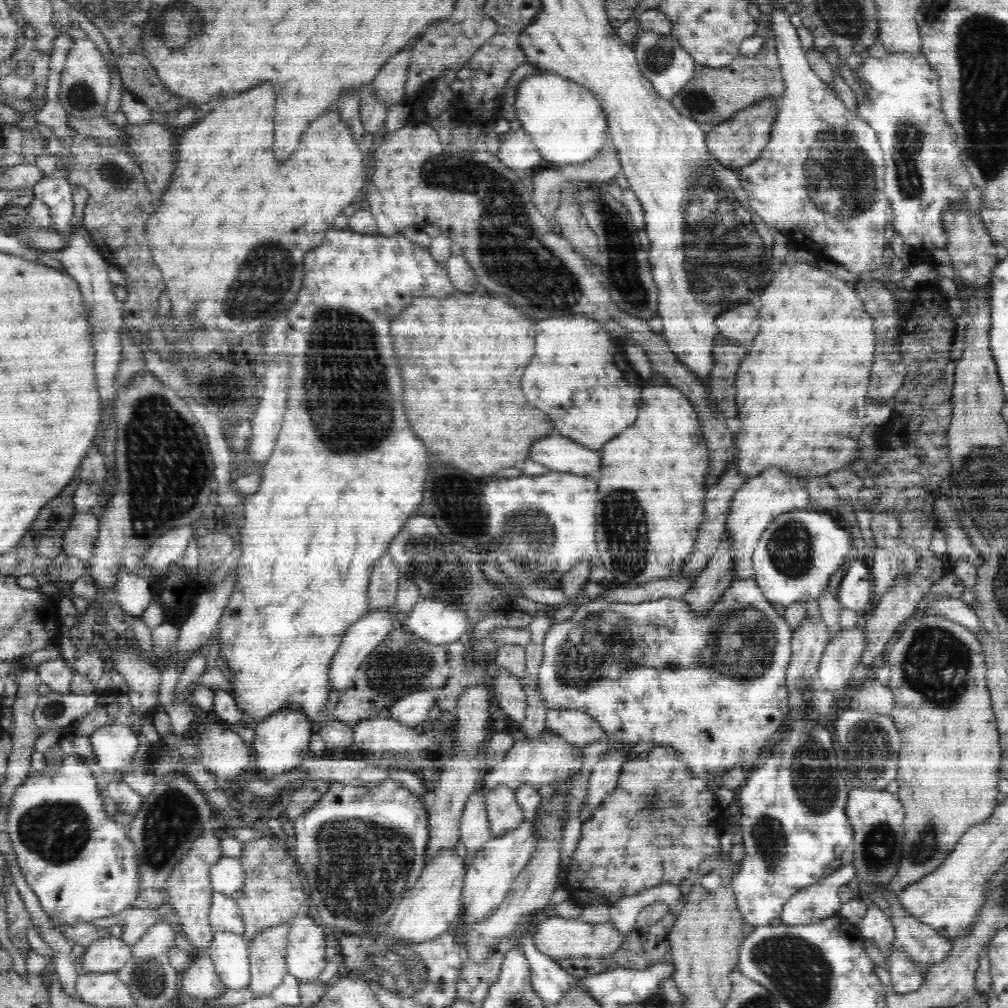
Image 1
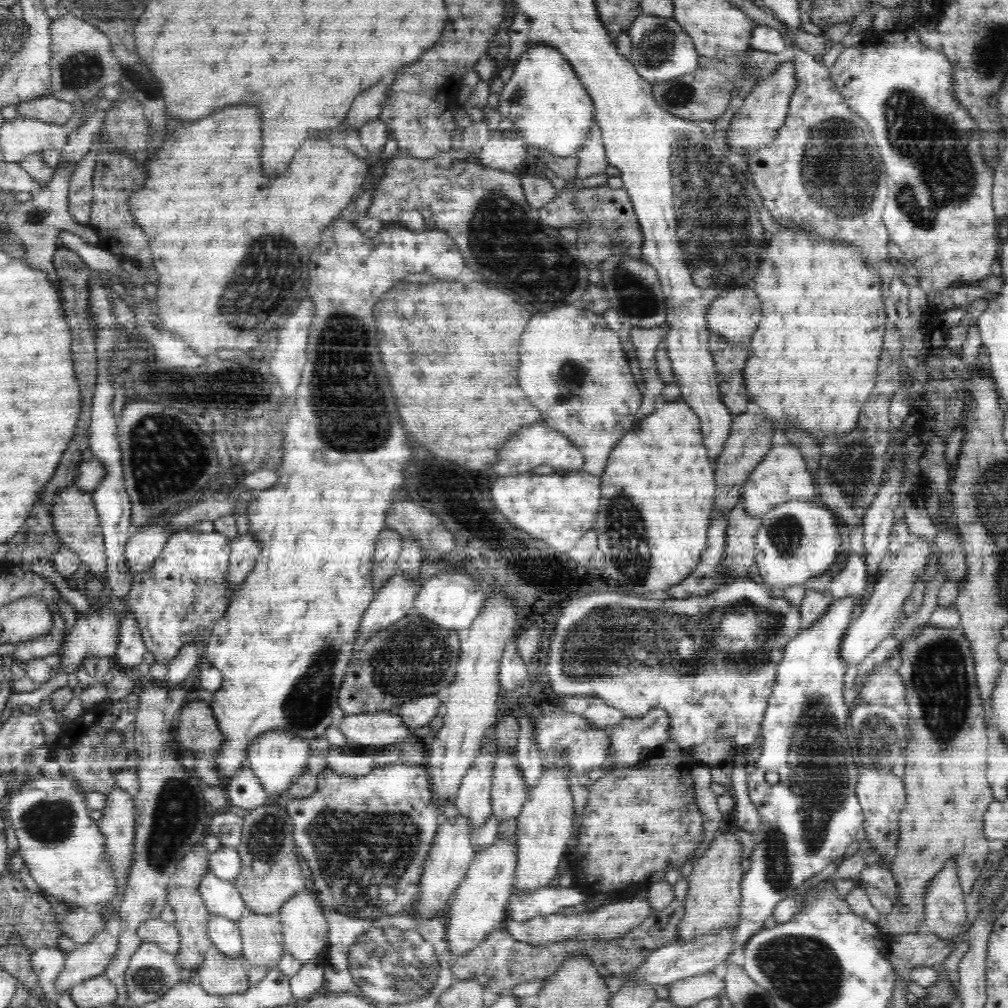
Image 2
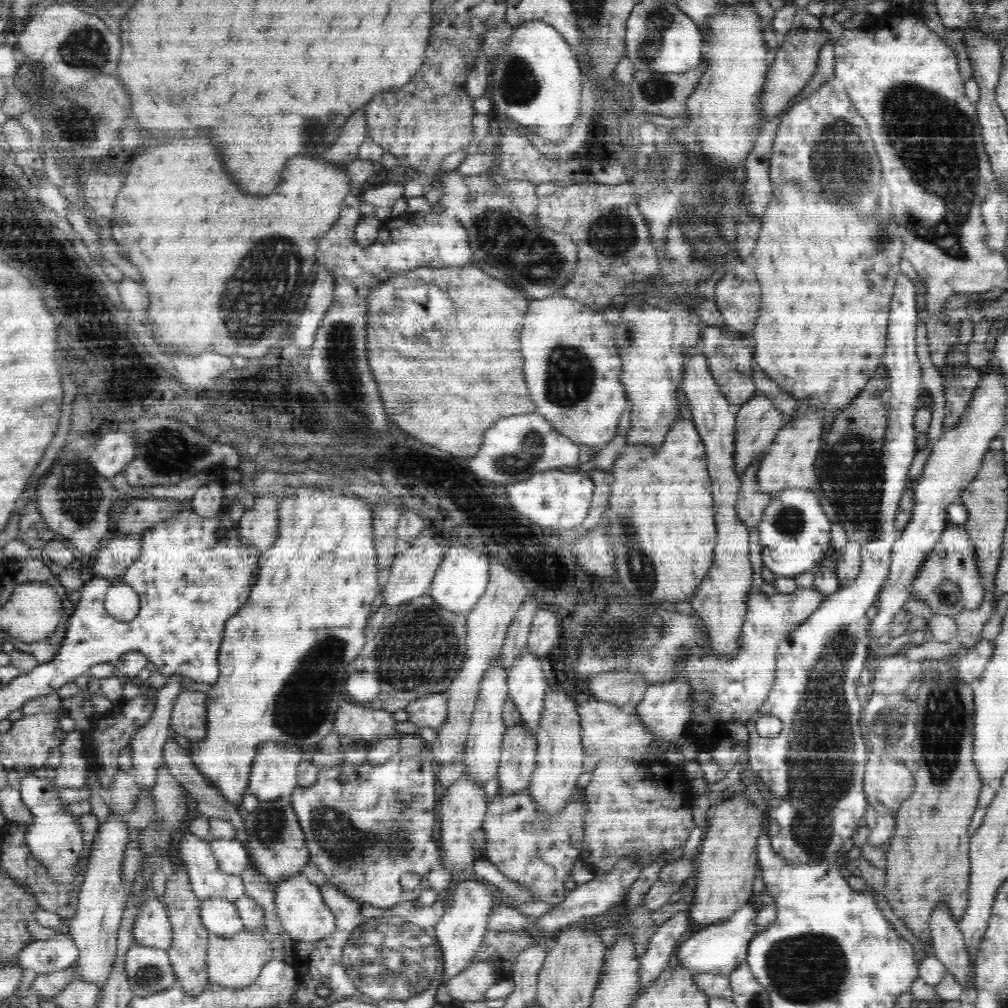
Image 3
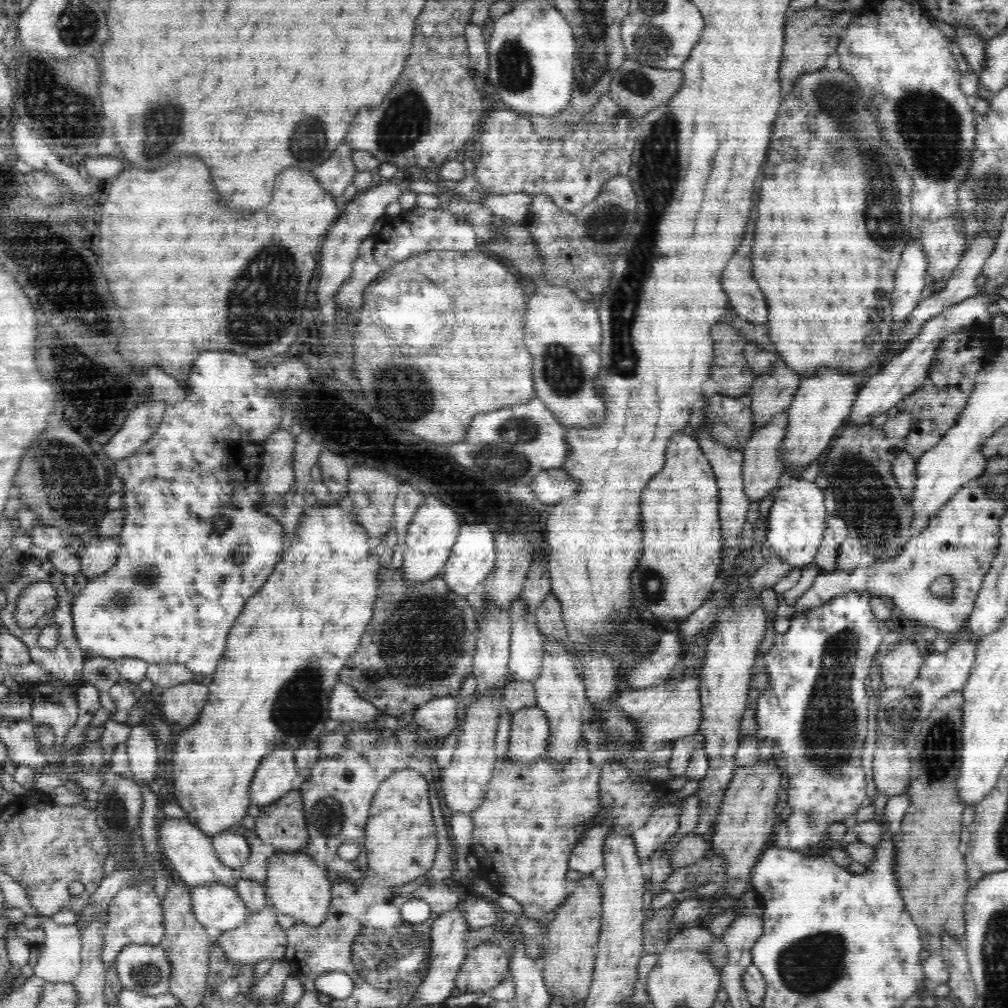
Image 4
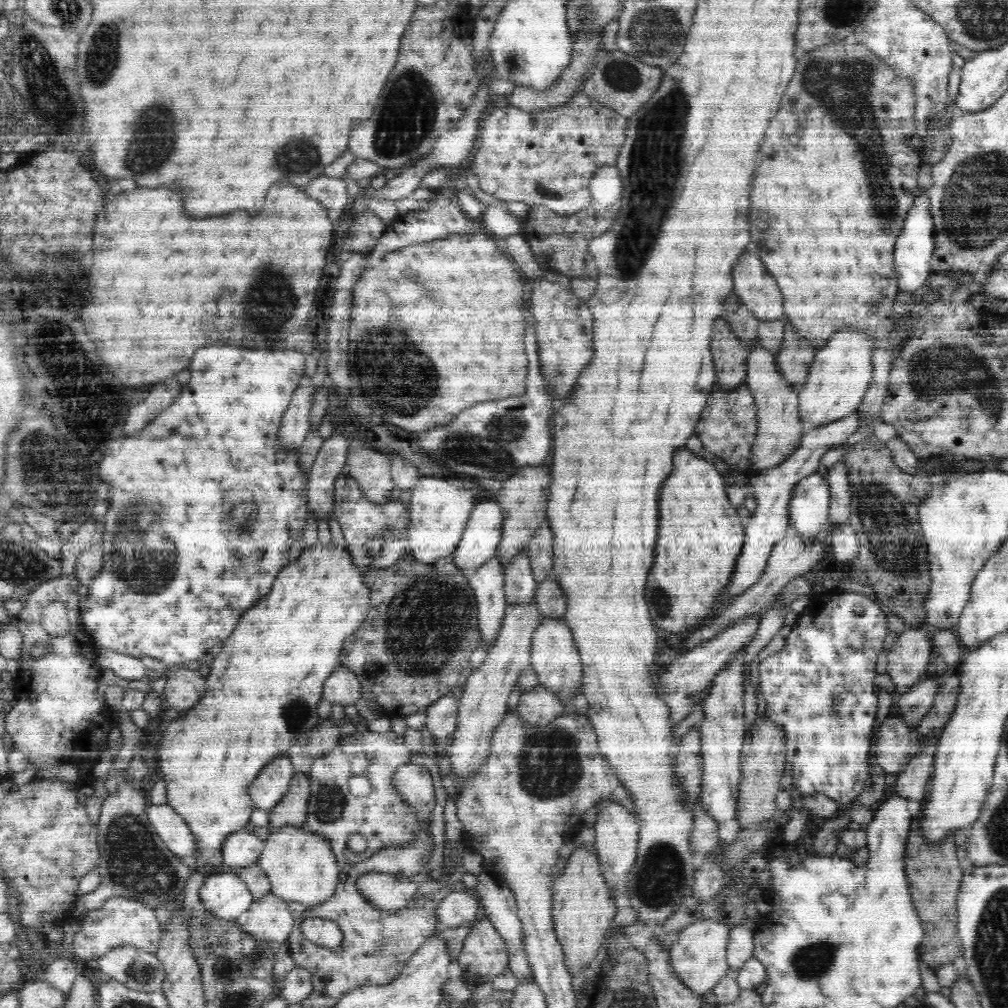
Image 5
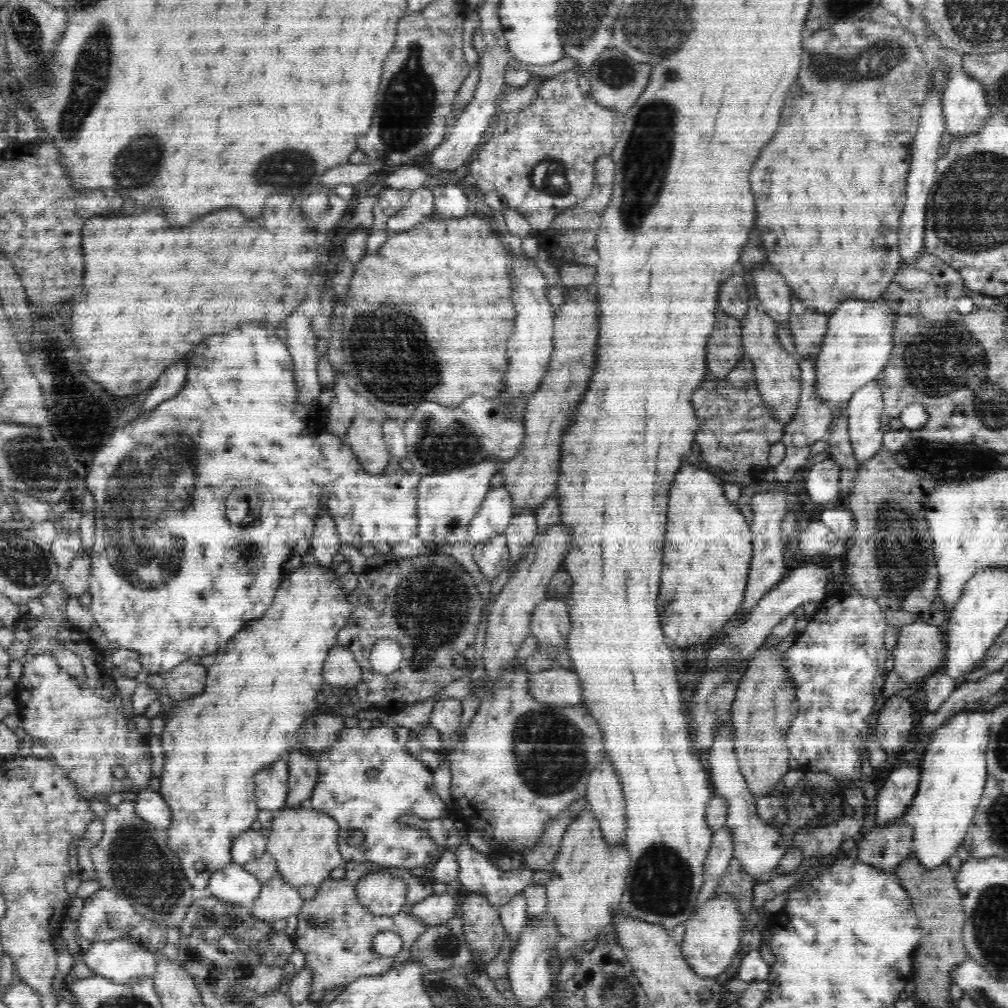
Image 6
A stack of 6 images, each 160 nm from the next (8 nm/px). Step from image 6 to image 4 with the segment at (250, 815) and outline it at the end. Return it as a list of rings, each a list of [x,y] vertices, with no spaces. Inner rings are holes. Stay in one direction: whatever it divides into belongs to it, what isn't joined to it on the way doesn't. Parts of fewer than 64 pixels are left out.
[[[320,502],[316,507],[304,510],[294,532],[294,538],[291,542],[287,542],[286,554],[274,565],[274,570],[264,586],[246,601],[242,612],[230,627],[226,652],[224,652],[222,660],[218,661],[218,668],[214,672],[212,684],[208,685],[210,698],[208,698],[206,706],[203,706],[204,710],[199,713],[198,720],[191,725],[192,728],[188,727],[188,730],[184,730],[180,736],[177,736],[178,742],[176,742],[174,758],[172,758],[172,768],[174,768],[174,778],[176,778],[176,784],[174,784],[176,802],[180,802],[179,807],[186,811],[187,820],[209,837],[230,830],[232,826],[240,824],[241,820],[248,816],[252,780],[260,764],[267,755],[270,755],[270,752],[274,752],[276,747],[294,749],[303,742],[318,741],[325,733],[324,724],[330,718],[330,705],[328,705],[330,692],[334,690],[334,684],[339,681],[340,672],[346,666],[346,660],[358,650],[360,640],[362,640],[366,626],[373,615],[374,603],[377,599],[377,574],[381,568],[378,561],[375,545],[370,540],[365,528],[358,522],[357,517],[340,507],[338,502],[335,505]]]

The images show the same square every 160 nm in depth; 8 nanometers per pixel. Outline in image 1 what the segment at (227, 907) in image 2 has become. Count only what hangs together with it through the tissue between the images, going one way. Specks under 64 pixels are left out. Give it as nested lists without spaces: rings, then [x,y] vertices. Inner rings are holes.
[[[214,893],[209,919],[213,932],[243,934],[245,931],[242,911],[234,897]]]

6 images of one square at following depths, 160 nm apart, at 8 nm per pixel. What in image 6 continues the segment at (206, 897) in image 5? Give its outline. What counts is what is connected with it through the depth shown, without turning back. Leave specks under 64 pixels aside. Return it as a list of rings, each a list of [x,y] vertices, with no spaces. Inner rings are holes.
[[[227,864],[214,871],[208,886],[210,895],[228,905],[250,906],[258,898],[263,888],[260,881],[244,870],[243,865]]]

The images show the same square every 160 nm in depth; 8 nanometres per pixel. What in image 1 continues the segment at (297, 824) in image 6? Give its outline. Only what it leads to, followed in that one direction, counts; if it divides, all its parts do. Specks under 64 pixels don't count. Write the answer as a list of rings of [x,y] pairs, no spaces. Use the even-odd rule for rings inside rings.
[[[300,916],[288,932],[287,974],[291,974],[299,982],[318,980],[318,974],[327,964],[324,948],[326,944],[322,928],[312,918]]]

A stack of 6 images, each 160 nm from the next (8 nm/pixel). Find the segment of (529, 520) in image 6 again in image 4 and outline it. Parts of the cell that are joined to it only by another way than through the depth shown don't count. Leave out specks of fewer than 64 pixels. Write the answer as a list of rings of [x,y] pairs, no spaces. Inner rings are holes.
[[[516,598],[509,610],[512,621],[509,659],[507,667],[511,680],[527,680],[534,685],[542,670],[543,636],[537,627],[535,613],[523,608],[521,600]]]

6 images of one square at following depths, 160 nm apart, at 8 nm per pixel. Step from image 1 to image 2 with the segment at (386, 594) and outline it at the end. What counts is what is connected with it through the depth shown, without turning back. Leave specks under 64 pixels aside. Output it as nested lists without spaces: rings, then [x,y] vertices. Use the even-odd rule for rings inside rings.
[[[385,527],[378,534],[375,541],[375,556],[373,557],[373,567],[371,580],[373,592],[376,593],[382,588],[386,580],[398,571],[398,558],[402,551],[402,538],[393,530]]]

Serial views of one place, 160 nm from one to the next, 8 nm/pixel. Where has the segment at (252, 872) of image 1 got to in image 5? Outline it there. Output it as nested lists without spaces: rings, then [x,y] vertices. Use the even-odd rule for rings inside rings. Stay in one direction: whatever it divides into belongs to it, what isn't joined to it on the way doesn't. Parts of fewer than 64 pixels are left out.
[[[295,772],[284,798],[269,810],[269,831],[274,832],[284,825],[304,826],[307,822],[310,794],[309,775]]]

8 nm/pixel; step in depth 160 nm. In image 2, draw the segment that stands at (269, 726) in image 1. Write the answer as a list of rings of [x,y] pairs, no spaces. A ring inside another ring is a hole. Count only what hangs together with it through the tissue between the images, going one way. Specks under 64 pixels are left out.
[[[270,731],[249,744],[247,761],[264,791],[276,797],[284,795],[284,790],[290,788],[292,780],[306,772],[308,759],[312,754],[308,740],[284,731]]]

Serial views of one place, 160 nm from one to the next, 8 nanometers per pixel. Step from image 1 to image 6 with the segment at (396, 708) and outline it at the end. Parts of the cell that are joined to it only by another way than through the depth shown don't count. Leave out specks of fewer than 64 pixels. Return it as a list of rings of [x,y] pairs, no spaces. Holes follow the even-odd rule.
[[[452,697],[440,699],[434,705],[429,718],[429,726],[436,728],[443,743],[448,746],[457,735],[462,716],[462,701]]]

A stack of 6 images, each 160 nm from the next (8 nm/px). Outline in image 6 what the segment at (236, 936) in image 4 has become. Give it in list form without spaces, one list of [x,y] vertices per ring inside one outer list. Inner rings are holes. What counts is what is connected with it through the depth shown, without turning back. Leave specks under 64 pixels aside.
[[[276,872],[261,889],[250,911],[254,920],[273,925],[280,919],[297,915],[303,904],[299,890],[289,881],[282,880],[281,873]]]

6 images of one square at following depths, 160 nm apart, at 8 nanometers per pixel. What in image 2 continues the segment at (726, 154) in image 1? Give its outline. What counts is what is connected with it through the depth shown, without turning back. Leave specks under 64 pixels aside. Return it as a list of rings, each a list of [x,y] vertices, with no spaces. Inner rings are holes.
[[[792,62],[778,66],[770,76],[762,79],[751,90],[750,94],[741,102],[741,106],[734,113],[725,133],[725,143],[734,152],[755,152],[765,150],[775,139],[778,129],[784,124],[789,102],[796,88],[796,71]]]

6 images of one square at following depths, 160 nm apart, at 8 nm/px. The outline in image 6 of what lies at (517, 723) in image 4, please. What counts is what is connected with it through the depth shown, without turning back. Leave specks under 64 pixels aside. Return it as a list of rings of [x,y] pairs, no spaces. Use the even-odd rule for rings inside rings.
[[[554,665],[553,668],[530,674],[530,694],[544,704],[575,706],[581,704],[582,689],[576,671]]]

